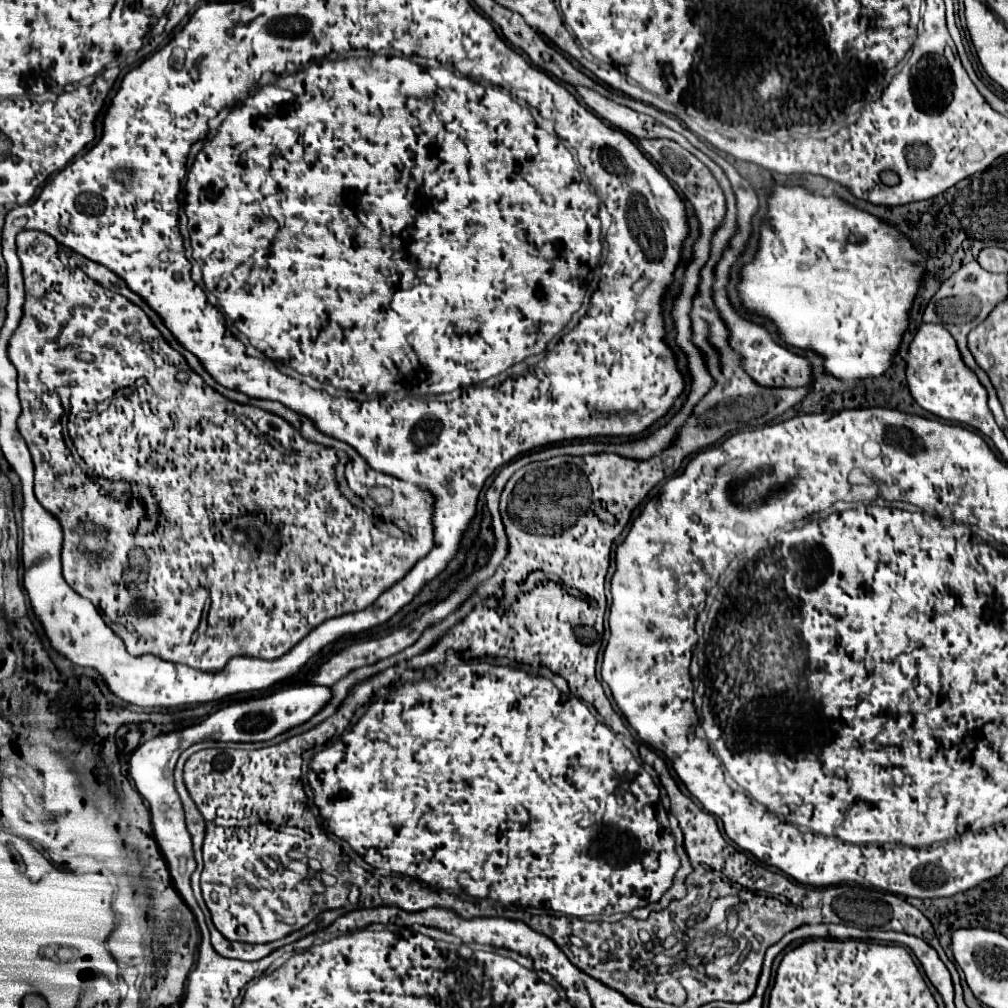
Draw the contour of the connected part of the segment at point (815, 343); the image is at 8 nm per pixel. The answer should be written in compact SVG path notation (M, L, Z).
M775 186L769 198L767 220L760 229L757 258L743 270L739 292L747 308L773 316L779 326L779 338L785 344L815 350L833 376L855 380L881 376L891 368L891 358L907 330L907 316L923 272L923 256L893 226L849 206L837 196L815 196L805 188Z

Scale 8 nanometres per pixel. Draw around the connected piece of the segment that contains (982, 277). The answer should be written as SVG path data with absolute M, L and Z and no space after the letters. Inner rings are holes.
M969 262L941 282L935 296L927 302L927 308L923 312L923 322L941 324L955 338L963 362L971 364L973 356L967 348L967 334L979 322L983 322L983 318L987 318L987 314L995 308L995 304L1003 302L1005 298L1007 298L1007 274L991 274L983 270L977 262Z

